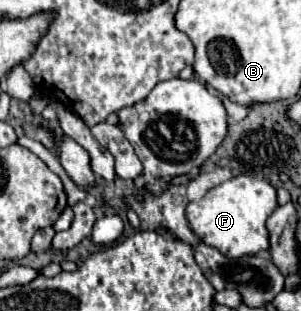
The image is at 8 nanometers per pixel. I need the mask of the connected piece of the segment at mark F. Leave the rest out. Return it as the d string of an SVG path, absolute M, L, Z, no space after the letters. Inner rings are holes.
M237 175L229 181L213 187L207 195L199 201L187 205L187 219L197 233L197 237L215 249L219 249L225 257L237 259L245 255L257 255L271 247L269 231L265 227L267 217L277 207L277 191L267 179L251 177L251 175Z

